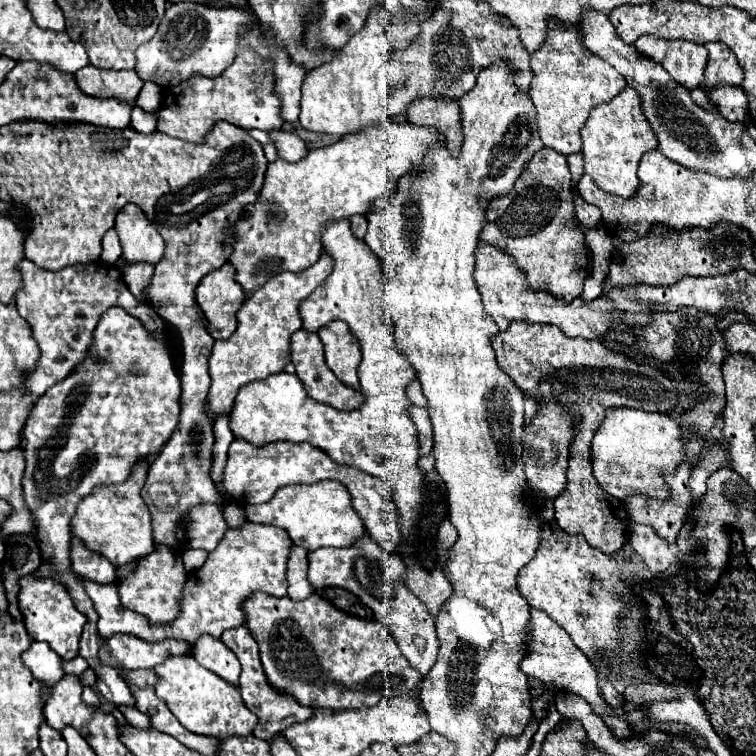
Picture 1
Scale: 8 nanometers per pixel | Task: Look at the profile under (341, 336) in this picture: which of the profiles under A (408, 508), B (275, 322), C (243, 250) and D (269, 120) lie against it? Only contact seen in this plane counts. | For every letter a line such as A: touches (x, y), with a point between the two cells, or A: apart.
A: touches (356, 341)
B: apart
C: apart
D: apart

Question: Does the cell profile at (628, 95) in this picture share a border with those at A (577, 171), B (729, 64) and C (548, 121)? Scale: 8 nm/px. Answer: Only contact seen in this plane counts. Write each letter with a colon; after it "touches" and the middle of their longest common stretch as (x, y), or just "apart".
A: touches (583, 161)
B: apart
C: touches (585, 123)

